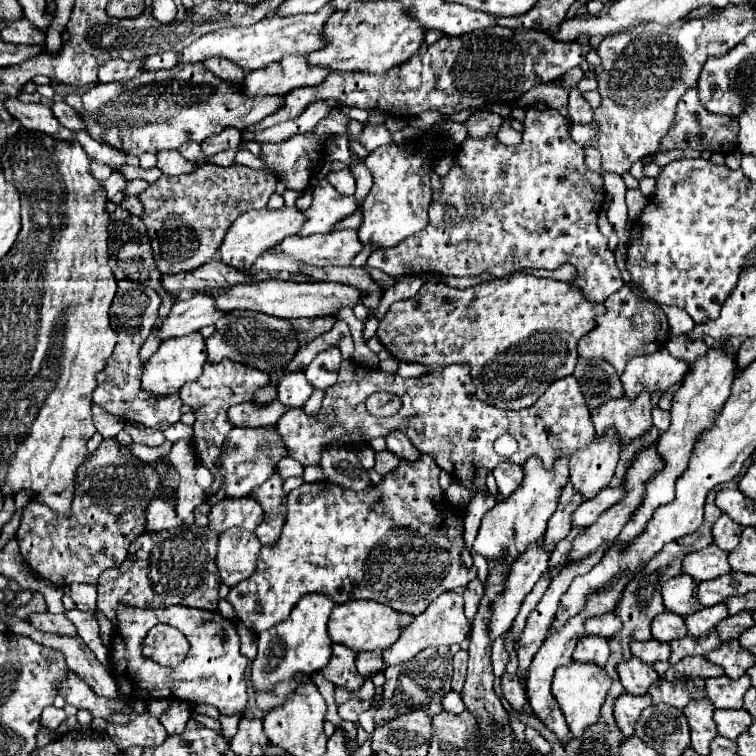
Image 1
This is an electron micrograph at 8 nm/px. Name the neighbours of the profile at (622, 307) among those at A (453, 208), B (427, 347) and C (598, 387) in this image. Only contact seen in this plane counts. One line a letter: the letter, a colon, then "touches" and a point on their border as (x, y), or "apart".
A: touches (613, 293)
B: touches (591, 329)
C: touches (604, 359)

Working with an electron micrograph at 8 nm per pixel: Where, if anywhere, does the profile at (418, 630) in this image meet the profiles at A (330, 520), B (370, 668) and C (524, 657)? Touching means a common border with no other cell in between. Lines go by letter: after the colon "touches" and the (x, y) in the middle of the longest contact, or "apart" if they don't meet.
A: touches (432, 601)
B: touches (383, 659)
C: apart

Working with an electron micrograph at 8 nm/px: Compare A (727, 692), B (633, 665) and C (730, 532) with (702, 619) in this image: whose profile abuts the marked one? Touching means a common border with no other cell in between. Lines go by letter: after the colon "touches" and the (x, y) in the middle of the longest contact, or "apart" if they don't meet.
A: apart
B: apart
C: apart

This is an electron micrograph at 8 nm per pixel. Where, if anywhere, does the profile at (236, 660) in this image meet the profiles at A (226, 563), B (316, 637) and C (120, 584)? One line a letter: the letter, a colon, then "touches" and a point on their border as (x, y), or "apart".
A: apart
B: touches (248, 670)
C: touches (157, 607)

